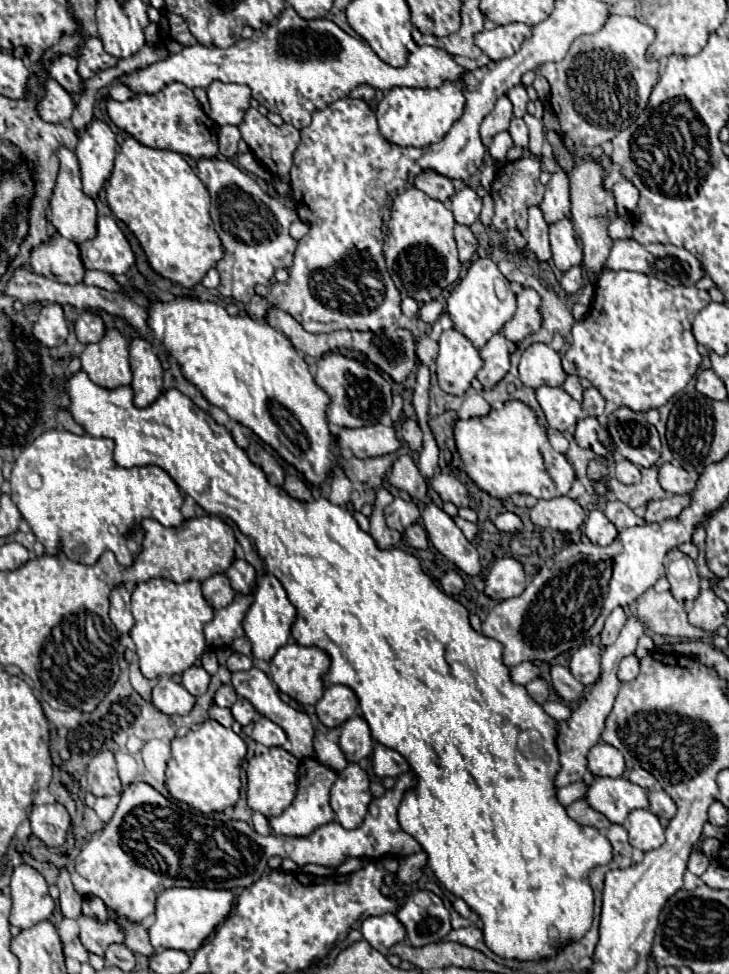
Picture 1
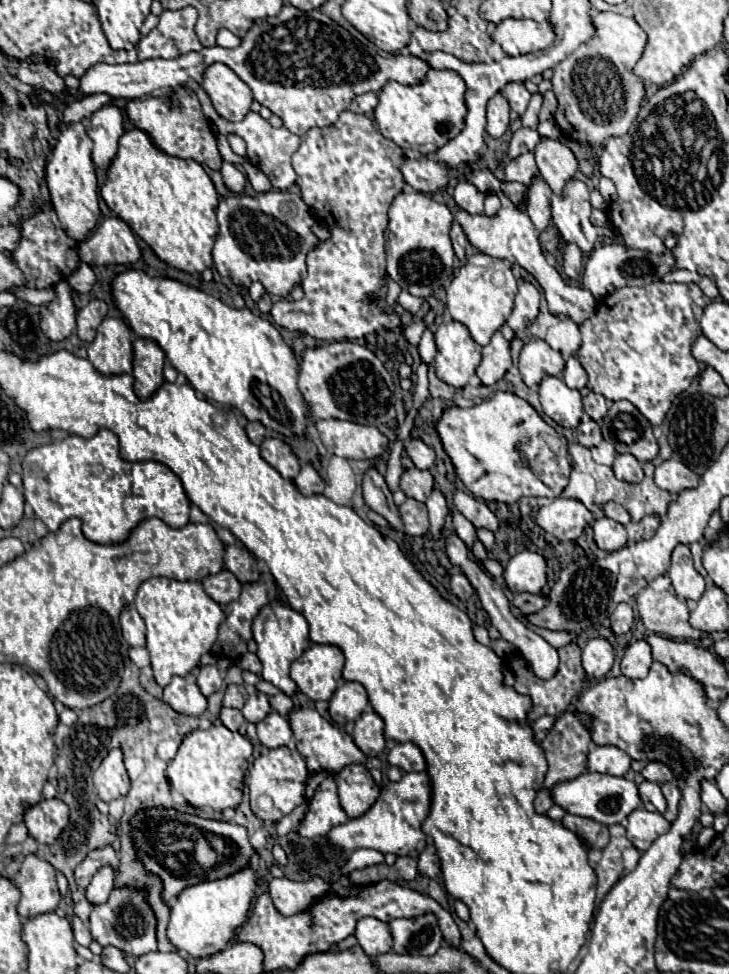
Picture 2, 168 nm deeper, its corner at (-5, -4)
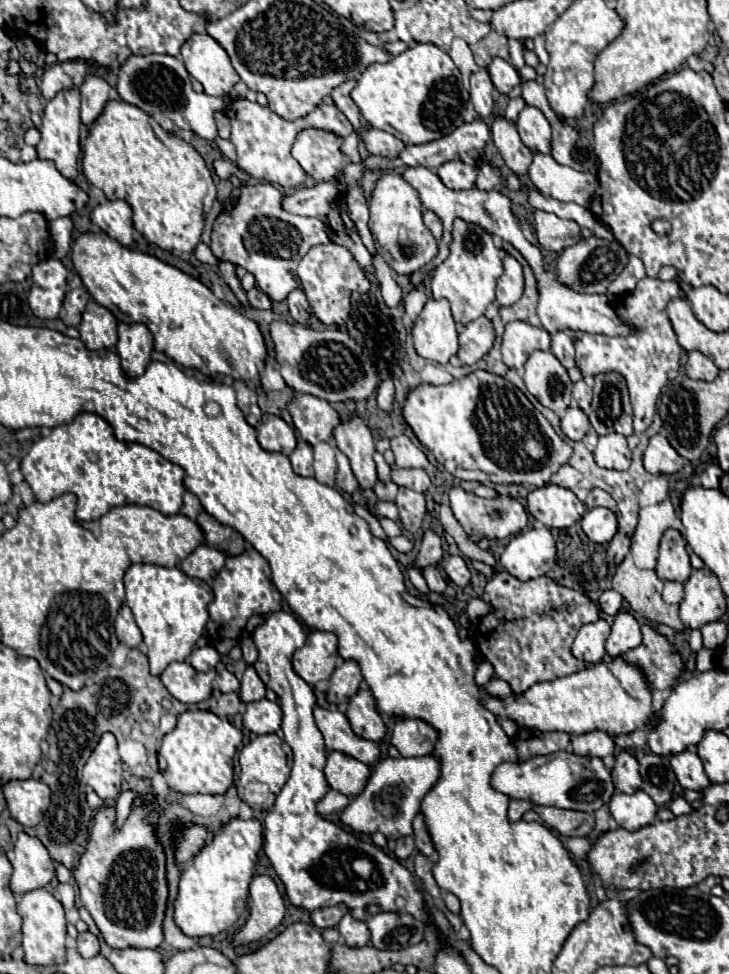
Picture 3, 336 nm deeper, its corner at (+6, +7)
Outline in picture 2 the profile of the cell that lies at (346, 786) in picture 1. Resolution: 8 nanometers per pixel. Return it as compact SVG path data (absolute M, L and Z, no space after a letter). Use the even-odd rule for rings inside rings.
M361 764L345 766L341 772L335 774L335 782L341 806L349 818L365 814L381 794L381 788L375 784L369 770Z

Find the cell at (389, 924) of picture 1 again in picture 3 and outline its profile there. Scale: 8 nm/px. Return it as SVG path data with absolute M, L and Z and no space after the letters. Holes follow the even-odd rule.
M350 913L342 917L342 921L338 923L338 931L346 939L346 945L350 947L364 947L370 941L370 929L366 921L354 919Z

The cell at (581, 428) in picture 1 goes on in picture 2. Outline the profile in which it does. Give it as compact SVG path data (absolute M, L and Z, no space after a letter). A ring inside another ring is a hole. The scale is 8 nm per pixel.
M583 416L581 418L581 424L575 428L575 434L577 434L577 442L585 448L591 448L591 446L597 446L603 438L601 438L601 430L599 430L599 424L589 420L589 416Z

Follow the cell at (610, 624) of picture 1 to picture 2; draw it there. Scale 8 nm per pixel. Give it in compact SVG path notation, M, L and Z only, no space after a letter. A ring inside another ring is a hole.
M621 602L609 618L611 618L611 630L615 634L629 634L631 632L631 626L635 622L631 606L625 604L625 602Z

